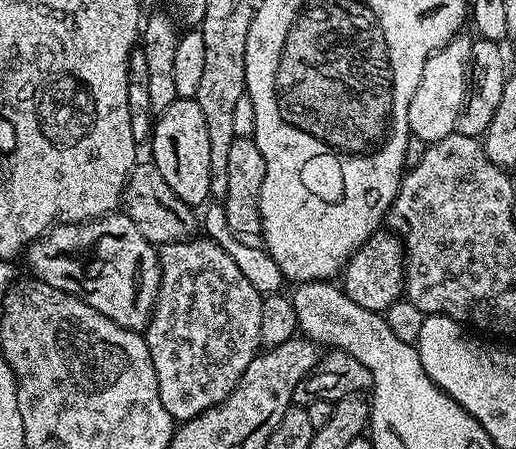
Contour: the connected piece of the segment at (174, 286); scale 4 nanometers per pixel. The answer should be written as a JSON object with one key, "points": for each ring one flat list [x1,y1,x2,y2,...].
{"points":[[209,238,179,240,173,244,163,245,159,249,159,254,160,289,158,290,156,305,152,311,152,318,148,321,146,339,150,350,150,358,154,362,154,374,158,374,158,394,162,398,162,406,166,406,166,410,171,414,173,421,183,422,222,403,232,393,234,386,238,386,242,374,246,374,246,366,250,366,250,362,256,357,256,353,261,351,260,335,262,334,262,302,264,296,250,284,249,279,242,274,242,271,238,270,238,265,230,258,230,254,222,246,216,244,214,240]]}

